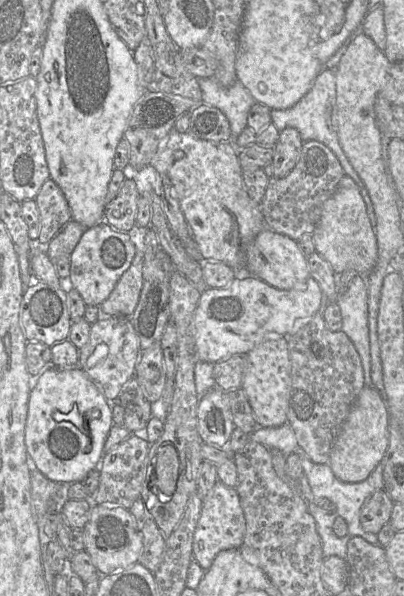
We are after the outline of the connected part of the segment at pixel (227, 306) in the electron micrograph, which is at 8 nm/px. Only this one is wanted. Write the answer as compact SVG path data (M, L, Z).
M254 275L245 279L234 279L226 287L206 288L201 293L194 315L197 360L216 363L235 355L246 355L273 335L295 332L318 312L322 297L321 288L311 276L291 290L276 289Z

